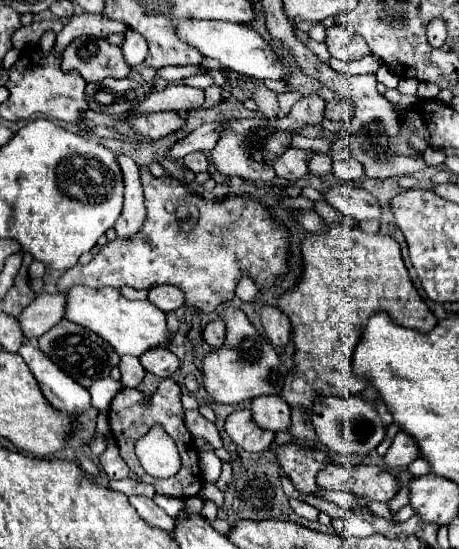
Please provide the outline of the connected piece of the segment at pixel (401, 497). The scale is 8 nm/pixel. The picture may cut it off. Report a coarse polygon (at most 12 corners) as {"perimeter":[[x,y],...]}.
{"perimeter":[[409,488],[399,490],[399,494],[389,502],[395,514],[401,506],[409,504]]}

